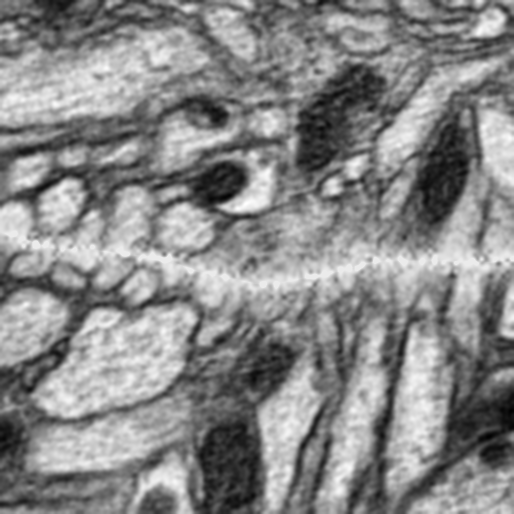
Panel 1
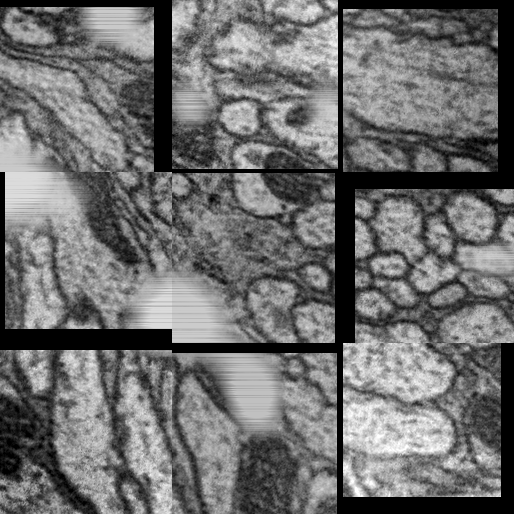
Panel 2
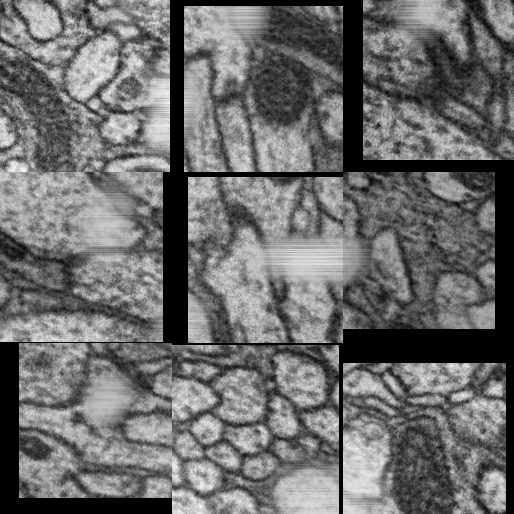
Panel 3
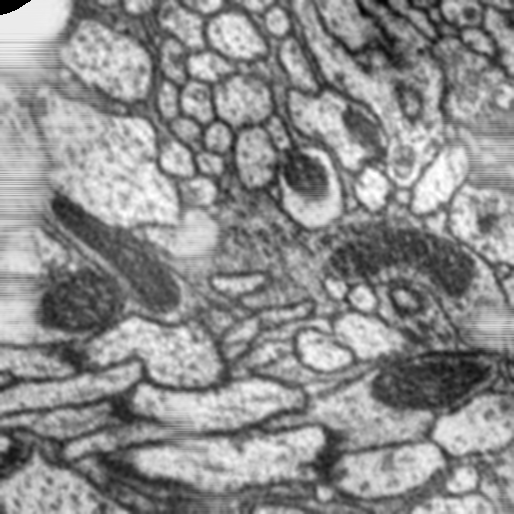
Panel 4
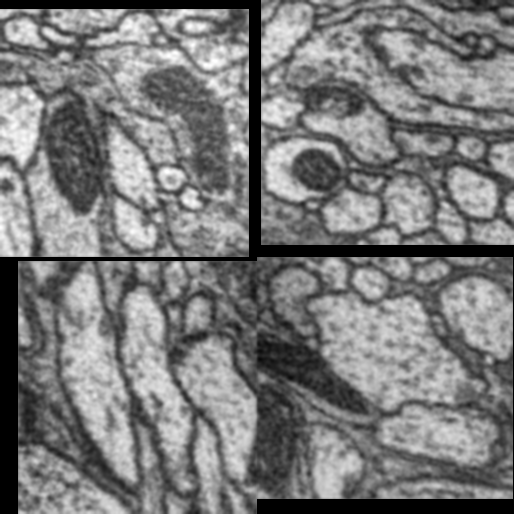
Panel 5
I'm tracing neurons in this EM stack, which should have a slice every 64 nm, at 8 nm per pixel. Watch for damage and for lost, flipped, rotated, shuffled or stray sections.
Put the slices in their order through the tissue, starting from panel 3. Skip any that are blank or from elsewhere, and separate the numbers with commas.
3, 4, 5, 1, 2

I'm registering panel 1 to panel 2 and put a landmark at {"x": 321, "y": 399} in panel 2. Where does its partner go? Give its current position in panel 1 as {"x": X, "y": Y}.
{"x": 175, "y": 388}

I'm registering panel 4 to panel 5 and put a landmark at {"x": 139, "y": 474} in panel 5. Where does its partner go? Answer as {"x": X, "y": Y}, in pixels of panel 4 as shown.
{"x": 97, "y": 455}

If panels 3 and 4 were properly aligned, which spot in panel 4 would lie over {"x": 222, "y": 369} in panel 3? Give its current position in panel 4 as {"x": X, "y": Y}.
{"x": 269, "y": 105}

